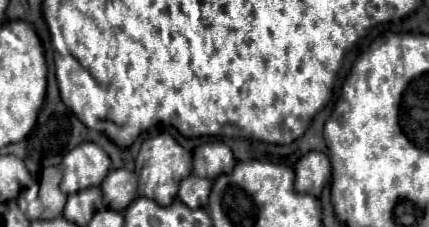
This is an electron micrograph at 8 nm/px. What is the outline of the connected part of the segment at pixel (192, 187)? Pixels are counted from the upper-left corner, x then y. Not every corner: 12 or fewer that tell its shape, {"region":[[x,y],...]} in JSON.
{"region":[[190,175],[180,183],[178,199],[190,209],[206,207],[210,179]]}

